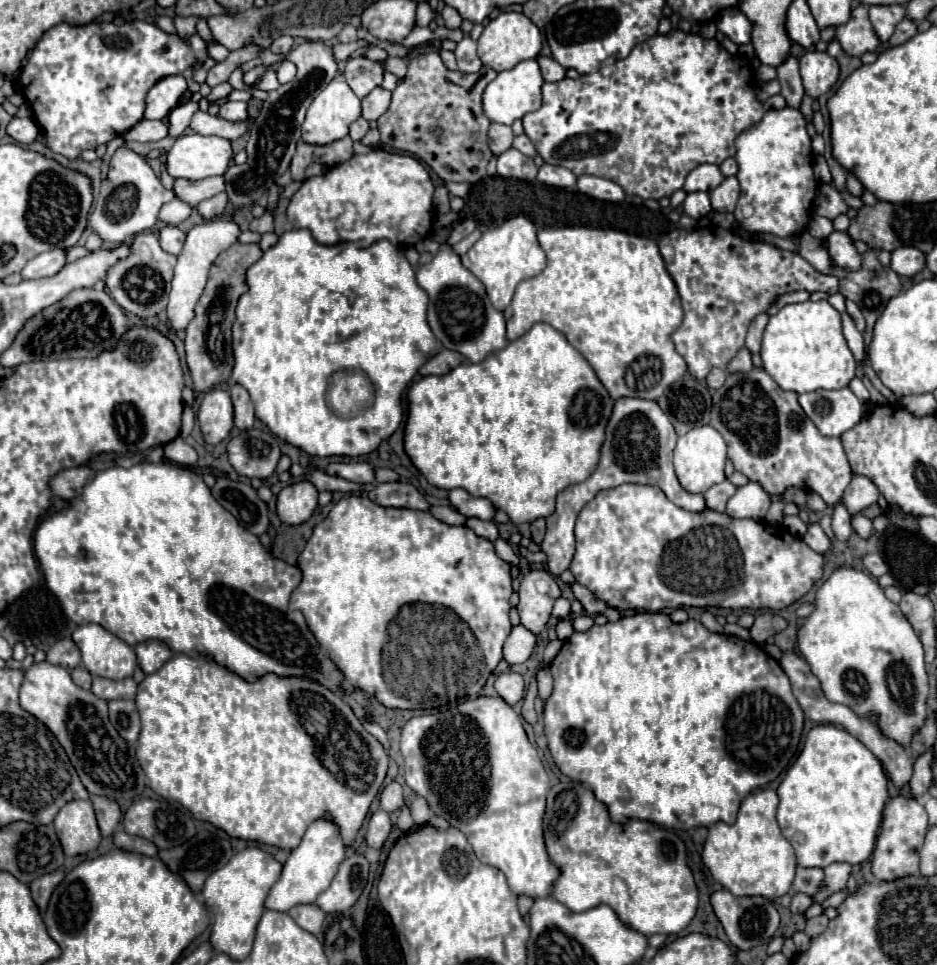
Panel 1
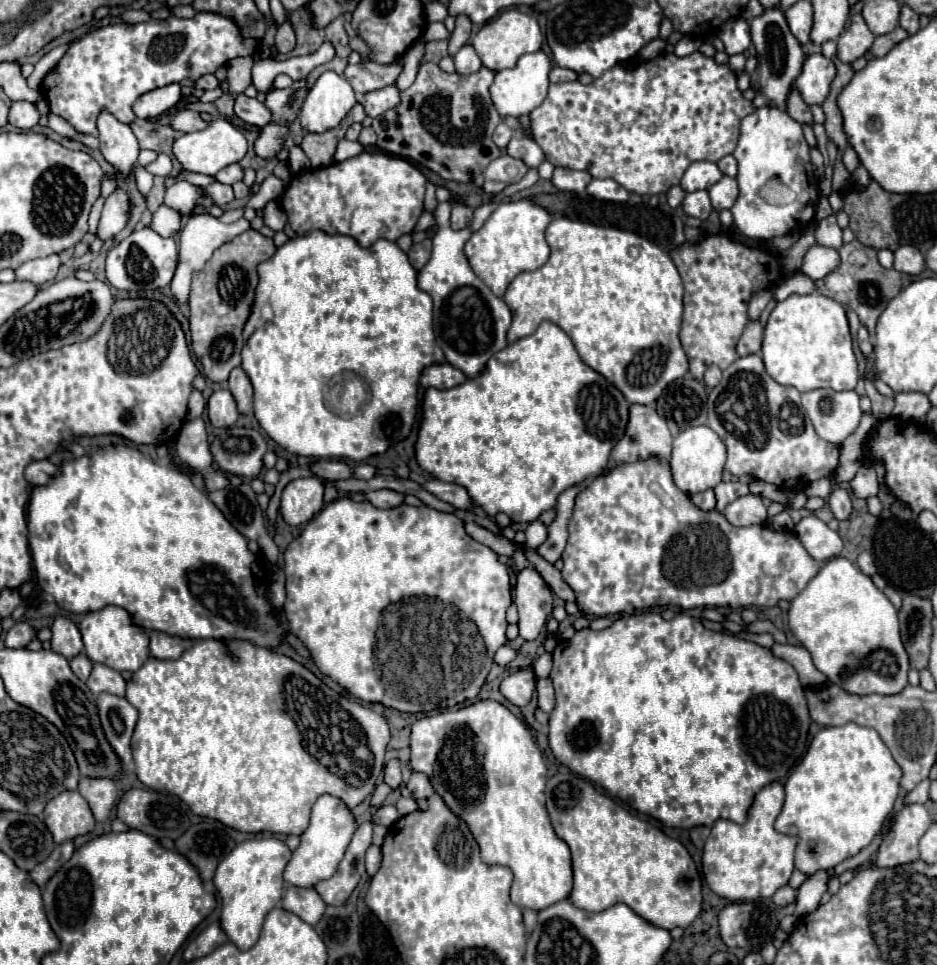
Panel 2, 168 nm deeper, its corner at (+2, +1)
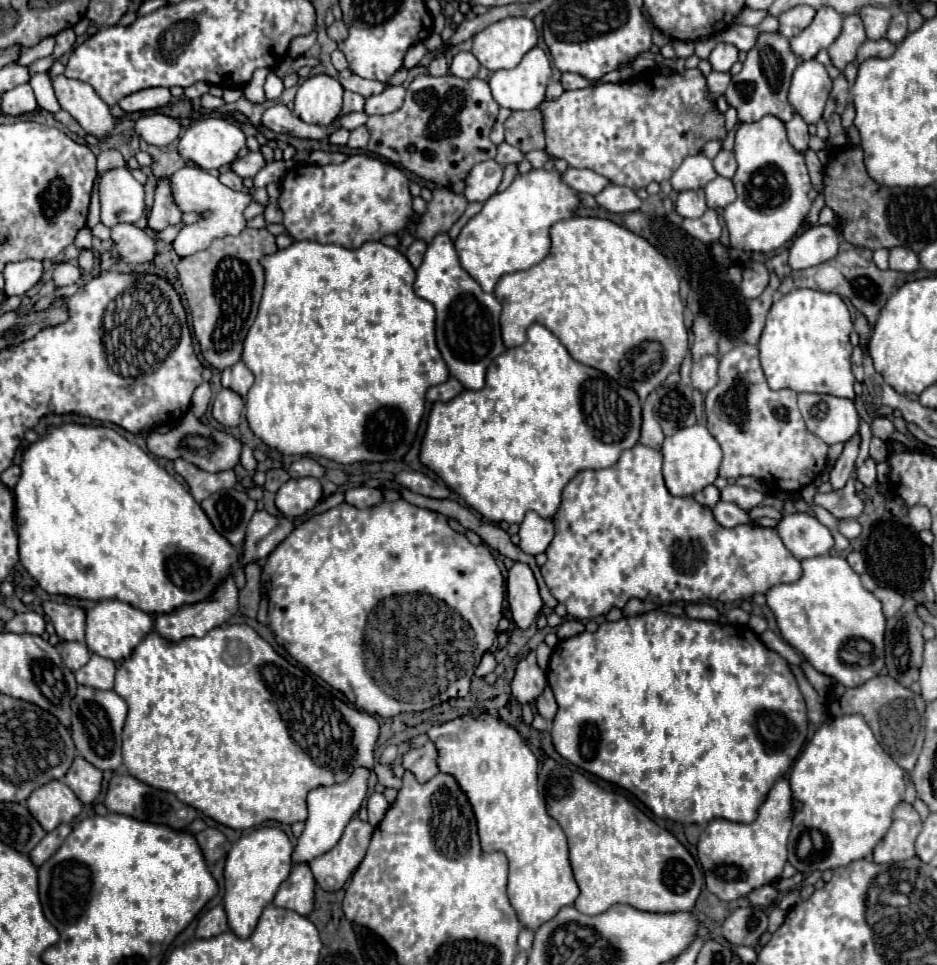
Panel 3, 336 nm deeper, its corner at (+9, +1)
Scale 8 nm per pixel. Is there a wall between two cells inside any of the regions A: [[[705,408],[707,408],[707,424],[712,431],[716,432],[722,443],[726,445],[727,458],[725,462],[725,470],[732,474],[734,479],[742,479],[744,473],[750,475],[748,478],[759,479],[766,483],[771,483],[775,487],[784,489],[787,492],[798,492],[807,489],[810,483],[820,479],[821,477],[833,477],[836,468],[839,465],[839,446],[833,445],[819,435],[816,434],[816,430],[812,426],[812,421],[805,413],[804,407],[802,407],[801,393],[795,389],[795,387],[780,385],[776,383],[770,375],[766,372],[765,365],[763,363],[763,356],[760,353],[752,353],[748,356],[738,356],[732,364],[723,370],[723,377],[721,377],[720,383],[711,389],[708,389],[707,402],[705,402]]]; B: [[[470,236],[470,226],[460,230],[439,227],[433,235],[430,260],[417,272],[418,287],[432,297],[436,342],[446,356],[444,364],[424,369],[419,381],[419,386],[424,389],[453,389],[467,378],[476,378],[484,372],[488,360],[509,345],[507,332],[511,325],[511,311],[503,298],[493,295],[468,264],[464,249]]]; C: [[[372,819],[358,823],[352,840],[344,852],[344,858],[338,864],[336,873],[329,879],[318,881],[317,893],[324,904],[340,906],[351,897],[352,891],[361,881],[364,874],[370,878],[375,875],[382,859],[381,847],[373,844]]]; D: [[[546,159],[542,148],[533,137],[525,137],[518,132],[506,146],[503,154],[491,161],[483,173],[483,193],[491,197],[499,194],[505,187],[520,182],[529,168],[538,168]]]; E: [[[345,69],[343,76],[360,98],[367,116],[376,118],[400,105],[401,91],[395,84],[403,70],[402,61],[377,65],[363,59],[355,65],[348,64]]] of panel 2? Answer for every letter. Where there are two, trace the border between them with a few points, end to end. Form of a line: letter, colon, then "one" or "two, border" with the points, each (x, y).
A: one
B: two, border (446, 362), (454, 365), (466, 378)
C: two, border (372, 843), (364, 854), (365, 873)
D: two, border (504, 152), (519, 158), (529, 167)
E: two, border (394, 85), (389, 84), (382, 88), (370, 90), (358, 97)

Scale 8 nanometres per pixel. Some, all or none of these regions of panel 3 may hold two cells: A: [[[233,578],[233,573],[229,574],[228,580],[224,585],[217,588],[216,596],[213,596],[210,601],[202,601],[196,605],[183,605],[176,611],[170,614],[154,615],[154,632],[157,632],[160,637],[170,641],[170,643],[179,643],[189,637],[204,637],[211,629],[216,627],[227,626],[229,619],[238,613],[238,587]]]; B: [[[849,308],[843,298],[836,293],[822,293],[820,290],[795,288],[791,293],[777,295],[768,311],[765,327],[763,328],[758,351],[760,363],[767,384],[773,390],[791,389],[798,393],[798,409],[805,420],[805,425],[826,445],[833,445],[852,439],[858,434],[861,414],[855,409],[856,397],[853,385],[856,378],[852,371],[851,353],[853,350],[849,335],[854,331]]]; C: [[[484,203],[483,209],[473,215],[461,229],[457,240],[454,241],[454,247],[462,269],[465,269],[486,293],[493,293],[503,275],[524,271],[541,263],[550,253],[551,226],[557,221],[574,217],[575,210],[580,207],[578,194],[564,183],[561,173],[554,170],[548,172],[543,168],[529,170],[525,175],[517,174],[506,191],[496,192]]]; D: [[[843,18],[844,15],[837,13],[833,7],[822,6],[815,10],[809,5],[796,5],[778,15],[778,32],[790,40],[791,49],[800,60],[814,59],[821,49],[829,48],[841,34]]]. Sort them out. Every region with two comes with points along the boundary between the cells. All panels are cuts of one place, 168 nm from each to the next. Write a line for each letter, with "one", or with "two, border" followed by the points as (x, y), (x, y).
A: one
B: two, border (798, 393), (803, 391), (821, 392), (844, 396), (854, 400)
C: one
D: two, border (816, 10), (812, 21), (789, 39)

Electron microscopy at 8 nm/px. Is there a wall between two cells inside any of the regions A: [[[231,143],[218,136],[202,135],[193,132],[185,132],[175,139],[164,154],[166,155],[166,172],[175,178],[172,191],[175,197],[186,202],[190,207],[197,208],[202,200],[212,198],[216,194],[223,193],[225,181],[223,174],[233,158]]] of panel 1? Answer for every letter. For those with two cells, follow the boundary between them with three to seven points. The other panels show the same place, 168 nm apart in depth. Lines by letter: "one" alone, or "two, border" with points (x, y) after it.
A: two, border (222, 176), (214, 175), (196, 181), (184, 177), (176, 179)

